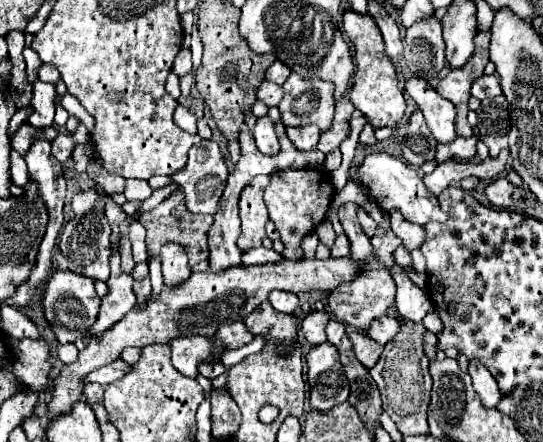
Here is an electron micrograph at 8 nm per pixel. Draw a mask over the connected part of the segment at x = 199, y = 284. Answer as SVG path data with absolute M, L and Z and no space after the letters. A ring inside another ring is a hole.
M328 258L328 260L284 260L278 264L262 264L262 266L236 266L224 270L220 274L202 272L192 274L186 282L176 286L174 290L164 288L158 298L148 300L148 308L132 308L112 330L92 338L88 346L78 354L78 360L72 364L64 364L62 372L50 384L50 402L48 402L48 422L54 418L68 414L76 402L82 400L84 392L84 378L116 358L120 358L122 350L128 346L144 348L154 342L170 342L178 336L214 336L220 326L244 320L260 302L268 298L272 290L286 290L286 292L330 292L340 282L348 282L356 274L356 262L352 258ZM176 310L178 310L178 324L176 324Z

